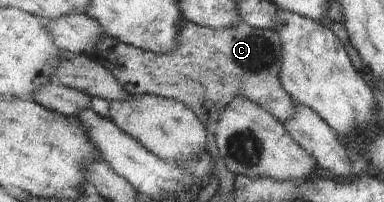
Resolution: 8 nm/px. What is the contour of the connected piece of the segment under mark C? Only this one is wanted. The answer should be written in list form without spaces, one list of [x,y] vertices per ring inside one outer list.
[[[184,20],[178,25],[176,41],[179,44],[170,52],[157,54],[137,49],[117,41],[114,37],[103,35],[98,37],[94,45],[94,52],[88,57],[111,73],[127,95],[145,94],[181,102],[198,117],[204,127],[208,125],[212,128],[215,125],[220,111],[222,112],[224,105],[233,96],[256,103],[281,123],[292,114],[294,106],[290,96],[284,92],[278,80],[280,42],[272,29],[252,28],[239,22],[236,26],[216,30]]]

